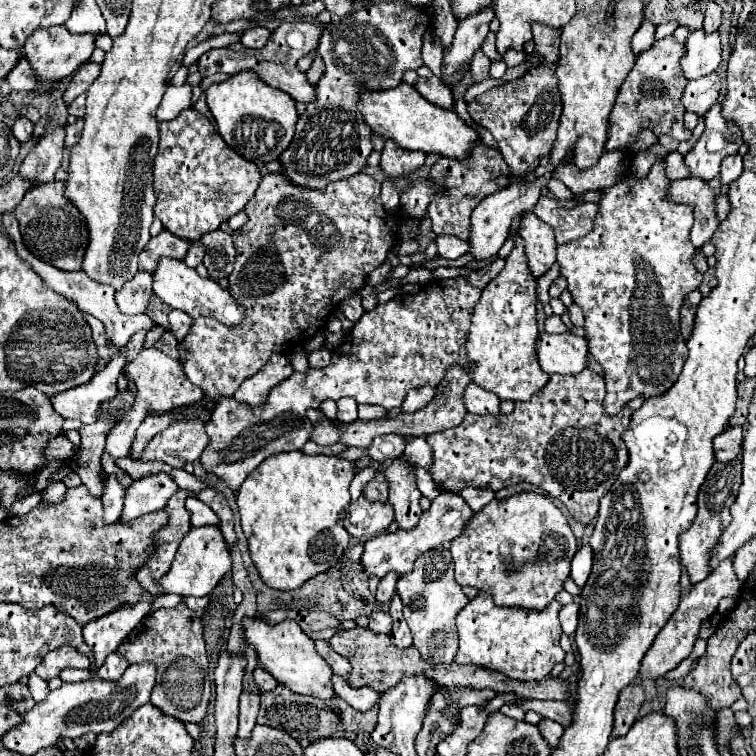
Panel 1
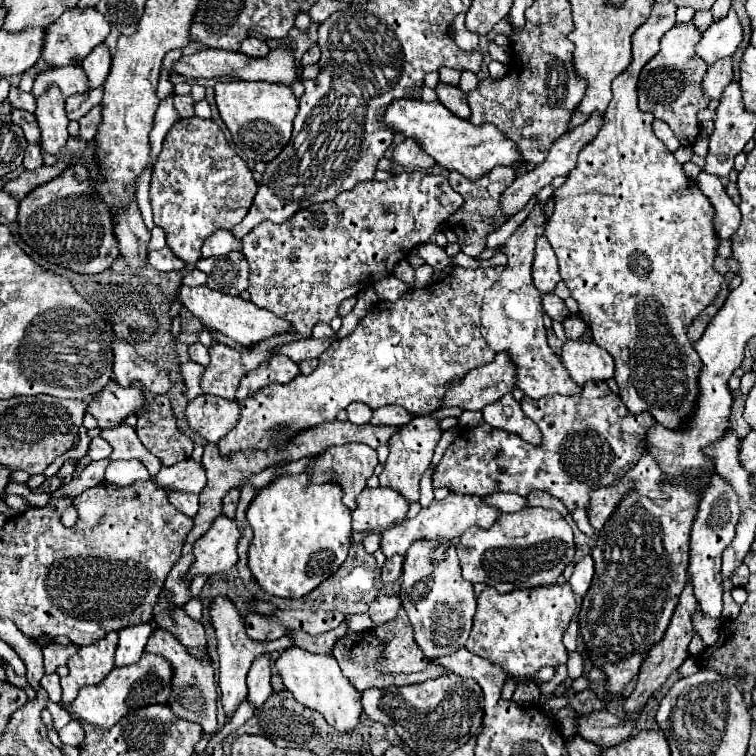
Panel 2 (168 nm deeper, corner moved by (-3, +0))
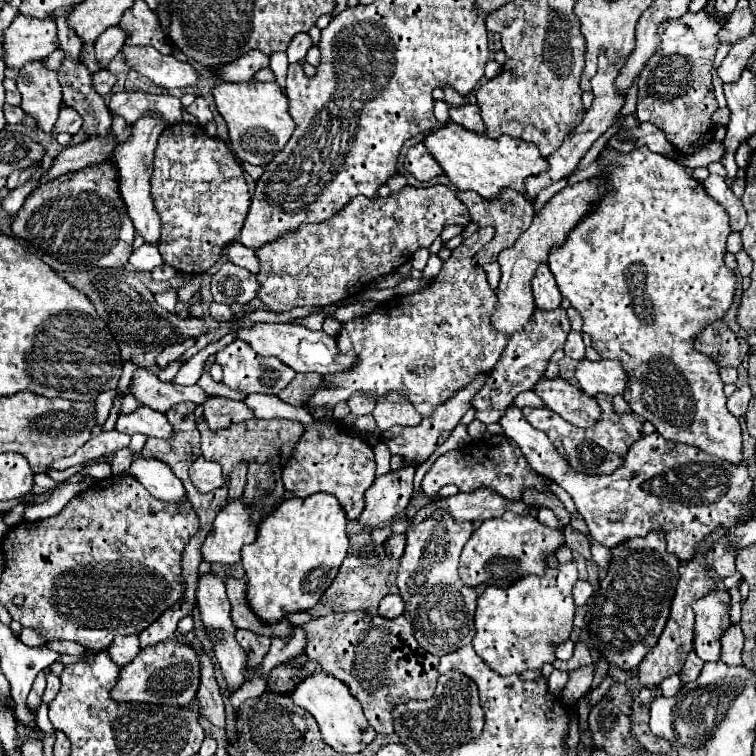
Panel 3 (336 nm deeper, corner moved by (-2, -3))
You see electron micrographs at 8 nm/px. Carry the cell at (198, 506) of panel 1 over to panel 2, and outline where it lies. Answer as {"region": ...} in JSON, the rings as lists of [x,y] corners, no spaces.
{"region":[[[171,490],[171,492],[167,492],[167,498],[179,512],[183,512],[189,518],[193,518],[197,514],[197,510],[199,510],[199,496],[197,494]]]}

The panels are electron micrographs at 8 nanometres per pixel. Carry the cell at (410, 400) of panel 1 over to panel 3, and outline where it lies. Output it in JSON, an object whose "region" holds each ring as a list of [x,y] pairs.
{"region":[[[556,307],[554,311],[534,311],[534,319],[526,325],[526,329],[522,333],[514,333],[508,339],[508,345],[504,347],[500,361],[490,371],[490,379],[486,379],[486,387],[482,387],[478,395],[474,395],[472,407],[476,411],[484,409],[504,411],[520,391],[532,389],[534,383],[544,375],[552,353],[564,347],[568,333],[570,333],[570,321],[562,307]]]}

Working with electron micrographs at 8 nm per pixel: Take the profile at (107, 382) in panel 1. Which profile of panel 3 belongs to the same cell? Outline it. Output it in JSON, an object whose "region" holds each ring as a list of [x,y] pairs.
{"region":[[[138,407],[132,413],[118,413],[116,419],[116,427],[118,433],[126,433],[126,435],[134,435],[134,433],[142,433],[142,435],[152,435],[152,437],[170,437],[170,423],[168,419],[150,409],[150,407]]]}

